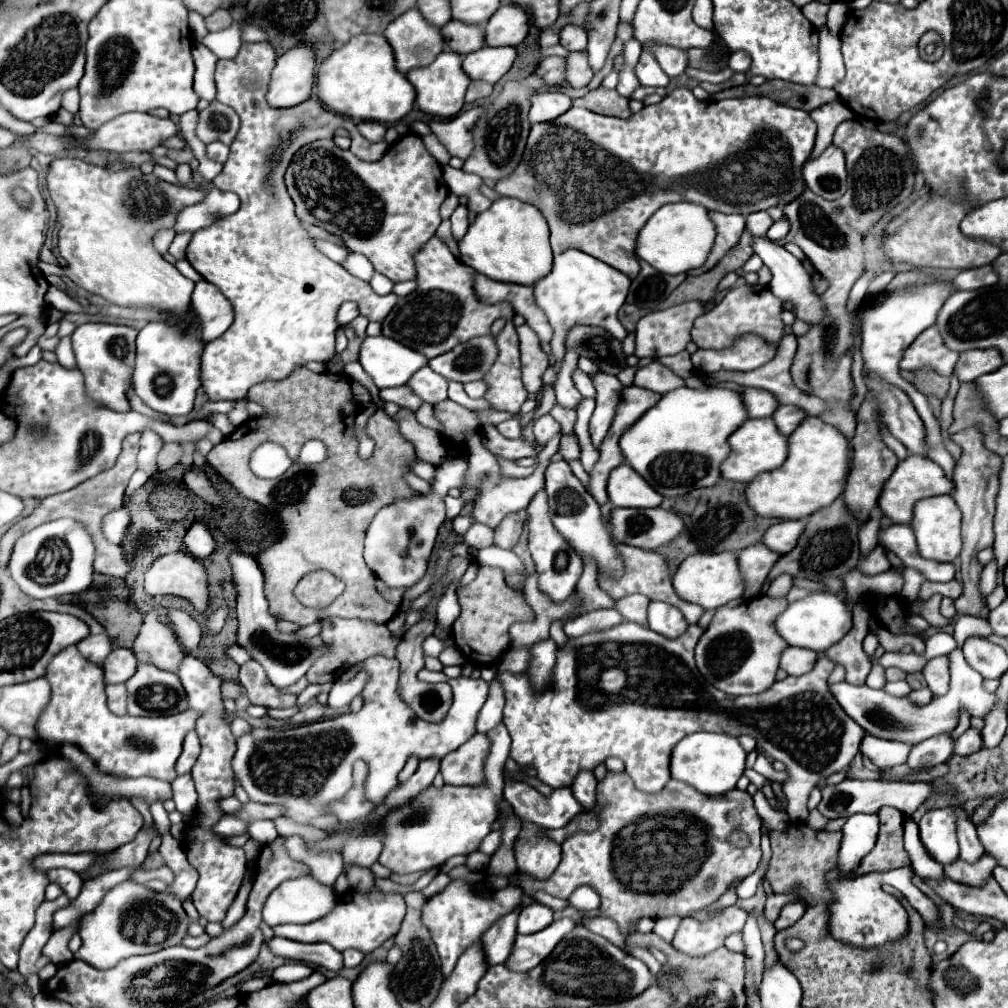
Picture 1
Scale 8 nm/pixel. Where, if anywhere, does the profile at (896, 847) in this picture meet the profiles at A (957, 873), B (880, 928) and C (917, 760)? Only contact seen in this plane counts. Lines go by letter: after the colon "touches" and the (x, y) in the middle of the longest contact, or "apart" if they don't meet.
A: apart
B: touches (872, 872)
C: apart

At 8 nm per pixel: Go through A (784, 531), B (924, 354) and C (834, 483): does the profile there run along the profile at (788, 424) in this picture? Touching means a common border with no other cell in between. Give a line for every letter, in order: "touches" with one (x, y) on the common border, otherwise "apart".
A: apart
B: apart
C: touches (798, 426)

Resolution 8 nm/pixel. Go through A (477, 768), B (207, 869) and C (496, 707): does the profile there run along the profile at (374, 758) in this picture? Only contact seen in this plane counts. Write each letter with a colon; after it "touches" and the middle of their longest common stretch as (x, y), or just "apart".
A: touches (459, 746)
B: touches (232, 758)
C: touches (481, 708)

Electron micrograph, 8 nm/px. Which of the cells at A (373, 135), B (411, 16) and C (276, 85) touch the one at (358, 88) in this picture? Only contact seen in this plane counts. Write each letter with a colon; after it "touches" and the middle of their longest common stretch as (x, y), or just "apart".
A: touches (373, 120)
B: touches (394, 55)
C: touches (314, 80)

